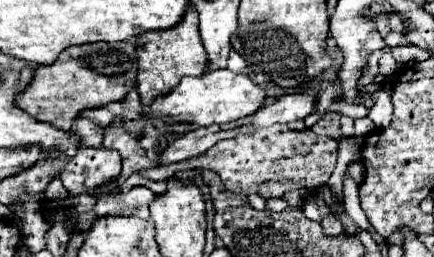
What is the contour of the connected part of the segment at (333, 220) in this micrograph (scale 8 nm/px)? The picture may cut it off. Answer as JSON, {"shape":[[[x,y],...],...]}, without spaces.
{"shape":[[[328,215],[324,221],[322,221],[322,227],[324,231],[328,231],[328,235],[340,235],[344,231],[344,225],[340,223],[340,219],[336,215]]]}

